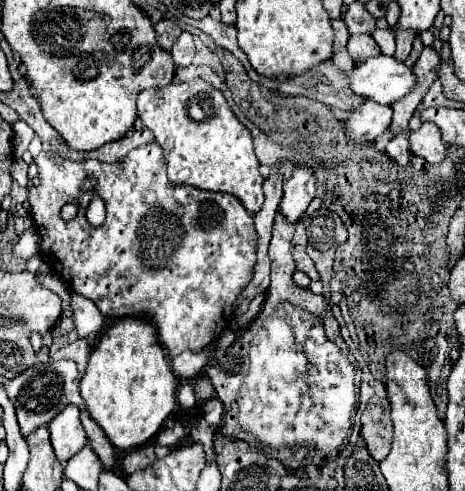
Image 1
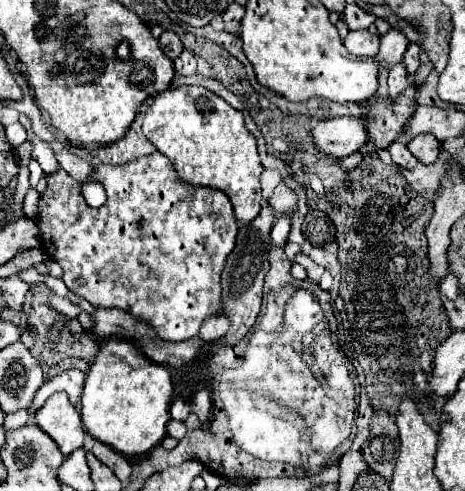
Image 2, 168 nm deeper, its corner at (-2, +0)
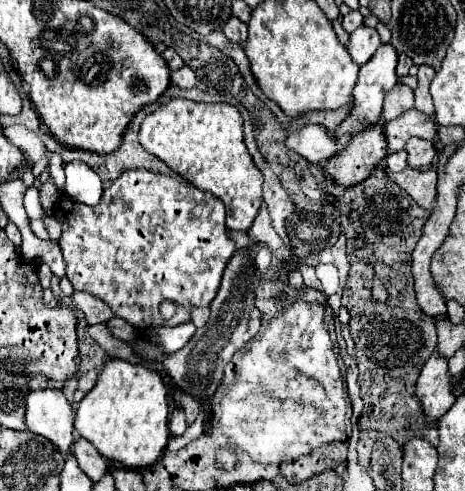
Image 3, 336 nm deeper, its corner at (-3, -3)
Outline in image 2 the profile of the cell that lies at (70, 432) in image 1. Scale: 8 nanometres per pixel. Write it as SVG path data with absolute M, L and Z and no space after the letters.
M64 392L52 394L44 402L44 406L36 410L34 420L36 420L36 426L44 430L58 444L64 456L70 456L84 442L80 412L68 400L68 396L64 396Z

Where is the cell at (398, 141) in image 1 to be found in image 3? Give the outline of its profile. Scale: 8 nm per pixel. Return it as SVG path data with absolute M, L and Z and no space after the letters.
M395 151L387 155L387 167L391 171L403 171L407 167L407 151Z

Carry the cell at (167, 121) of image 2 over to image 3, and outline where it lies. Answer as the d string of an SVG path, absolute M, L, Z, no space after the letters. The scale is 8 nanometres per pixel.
M175 97L149 113L139 131L141 145L163 159L171 171L193 187L211 191L227 209L227 227L247 231L263 203L263 175L253 163L243 141L243 117L227 103L201 103Z

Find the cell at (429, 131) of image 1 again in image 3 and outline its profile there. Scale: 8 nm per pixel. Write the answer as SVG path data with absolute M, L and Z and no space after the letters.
M413 137L413 139L407 141L405 151L409 153L407 163L413 169L423 169L423 167L431 165L433 159L437 157L437 151L435 151L433 143L431 141L425 141L425 139L417 139L417 137Z

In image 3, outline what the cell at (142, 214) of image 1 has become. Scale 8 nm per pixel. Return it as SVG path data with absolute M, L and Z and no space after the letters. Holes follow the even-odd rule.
M135 169L135 171L123 171L113 183L109 189L103 191L103 197L101 197L101 203L97 207L89 207L89 205L81 205L77 201L73 201L71 197L67 197L63 191L55 203L55 209L53 209L53 215L57 217L57 221L61 223L63 227L63 233L61 233L61 239L59 239L59 247L61 247L61 253L63 253L63 259L65 259L65 265L67 265L67 279L71 281L73 289L75 291L87 291L95 297L99 297L101 301L105 301L111 311L115 313L115 317L121 317L125 319L127 323L131 323L133 327L137 329L145 329L145 327L157 327L157 325L167 325L167 327L177 327L181 323L189 323L191 321L191 313L189 309L191 307L209 307L209 303L215 299L215 293L221 285L221 275L225 271L225 265L227 261L231 259L233 251L235 251L235 241L229 237L229 229L225 227L225 207L223 203L213 195L213 193L205 193L197 187L191 187L189 183L185 183L185 179L181 179L179 175L175 173L169 173L169 175L157 175L153 171L141 171L141 169ZM163 299L171 299L179 305L179 311L169 319L165 321L159 313L159 303Z

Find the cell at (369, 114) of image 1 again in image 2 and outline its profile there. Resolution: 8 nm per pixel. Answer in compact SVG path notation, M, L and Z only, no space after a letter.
M330 118L316 122L310 130L314 146L330 158L346 158L366 144L364 118Z

